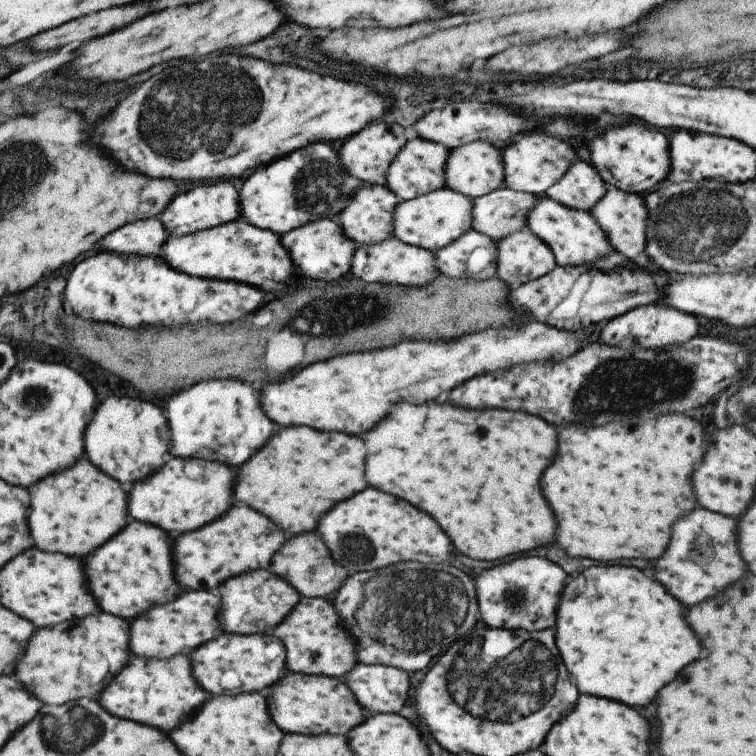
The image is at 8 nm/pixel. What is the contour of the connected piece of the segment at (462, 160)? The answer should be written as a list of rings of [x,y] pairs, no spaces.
[[[487,140],[474,141],[453,149],[445,167],[446,188],[465,194],[471,199],[478,199],[482,195],[495,191],[503,185],[504,179],[502,149]]]

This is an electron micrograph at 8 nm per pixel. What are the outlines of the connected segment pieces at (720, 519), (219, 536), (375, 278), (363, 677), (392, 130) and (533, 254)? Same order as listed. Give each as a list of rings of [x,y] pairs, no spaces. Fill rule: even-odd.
[[[700,508],[690,512],[690,520],[686,516],[676,522],[668,550],[656,562],[654,576],[682,604],[694,606],[708,598],[714,598],[718,592],[738,582],[746,574],[746,570],[748,568],[740,556],[740,548],[736,542],[736,520],[722,513],[714,514]]]
[[[240,504],[234,506],[226,516],[205,524],[198,530],[183,534],[174,544],[176,558],[176,580],[183,586],[200,591],[216,591],[228,579],[256,569],[271,566],[272,557],[287,540],[268,516]]]
[[[392,238],[373,245],[358,245],[352,259],[350,274],[367,283],[382,283],[398,287],[425,287],[440,275],[440,272],[435,265],[433,251]]]
[[[358,662],[343,680],[356,695],[363,710],[375,715],[398,713],[406,704],[410,675],[396,667]]]
[[[376,122],[376,124],[358,131],[355,135],[349,136],[344,144],[338,146],[343,167],[366,185],[386,185],[390,164],[400,149],[408,142],[404,129],[398,123]]]
[[[528,226],[497,244],[497,276],[514,290],[557,267],[552,249]]]

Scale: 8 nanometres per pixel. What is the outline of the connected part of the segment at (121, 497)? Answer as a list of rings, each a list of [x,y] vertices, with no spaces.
[[[80,460],[76,466],[34,484],[34,492],[30,494],[36,498],[30,506],[32,540],[46,552],[62,552],[66,556],[84,558],[128,524],[126,494],[122,486],[88,460]]]

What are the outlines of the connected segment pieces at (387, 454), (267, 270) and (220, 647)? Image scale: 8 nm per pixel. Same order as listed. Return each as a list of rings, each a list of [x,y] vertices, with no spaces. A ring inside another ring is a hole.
[[[428,402],[428,404],[422,404],[422,406],[414,406],[414,404],[398,404],[396,410],[392,412],[392,416],[388,416],[388,420],[380,422],[372,432],[368,432],[364,436],[364,440],[368,442],[368,446],[374,446],[378,448],[376,454],[370,454],[368,456],[368,482],[370,486],[374,488],[380,488],[382,492],[388,492],[388,494],[394,494],[398,498],[404,498],[408,500],[410,504],[414,504],[416,508],[428,512],[442,528],[444,532],[452,538],[452,542],[456,544],[456,550],[462,552],[462,554],[468,554],[470,558],[480,558],[480,560],[502,560],[506,556],[516,556],[516,554],[526,554],[534,548],[540,548],[540,546],[548,546],[554,536],[556,536],[556,518],[554,518],[554,512],[550,508],[550,504],[544,500],[542,496],[542,488],[540,488],[540,478],[542,478],[542,472],[544,468],[548,468],[556,456],[556,450],[558,450],[558,432],[556,428],[552,430],[550,424],[546,424],[544,420],[536,418],[536,416],[530,416],[530,414],[524,414],[524,412],[506,412],[506,410],[466,410],[466,408],[456,408],[456,406],[450,406],[450,404],[436,404],[436,402]]]
[[[240,218],[191,235],[172,234],[163,244],[158,256],[162,256],[172,268],[180,268],[179,271],[190,275],[236,281],[252,285],[264,292],[278,292],[286,290],[286,286],[296,286],[296,268],[292,264],[288,249],[282,244],[281,237]]]
[[[224,633],[215,637],[212,642],[200,646],[196,652],[192,651],[192,668],[200,686],[216,696],[230,692],[230,688],[234,694],[255,693],[260,690],[266,692],[274,683],[278,683],[285,674],[288,674],[286,647],[273,634]],[[222,678],[228,680],[226,686],[222,684]]]

